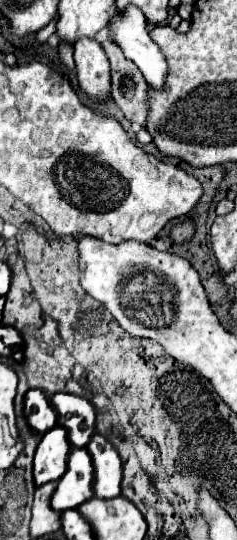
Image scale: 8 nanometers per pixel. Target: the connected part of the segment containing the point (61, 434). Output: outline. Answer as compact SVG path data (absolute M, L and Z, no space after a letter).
M54 426L50 432L44 434L36 450L36 458L34 458L36 486L60 480L62 474L66 472L68 454L70 454L68 432L62 426Z

